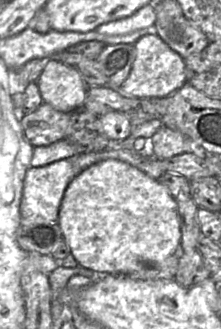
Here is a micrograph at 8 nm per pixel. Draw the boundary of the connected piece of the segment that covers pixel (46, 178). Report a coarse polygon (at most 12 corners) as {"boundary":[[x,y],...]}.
{"boundary":[[135,151],[83,152],[29,167],[21,217],[58,222],[69,183],[104,160],[157,180],[164,172]]}

